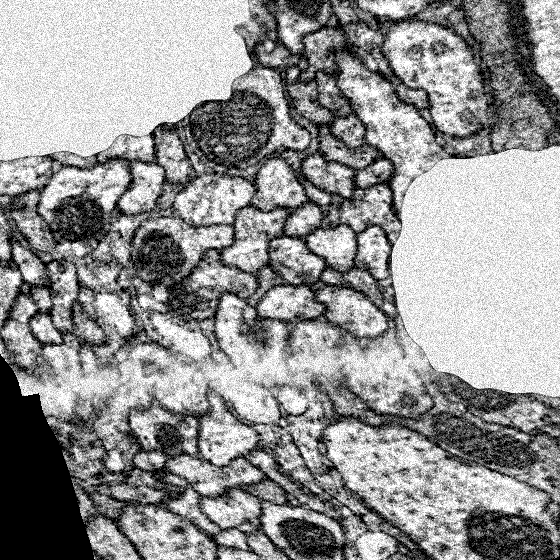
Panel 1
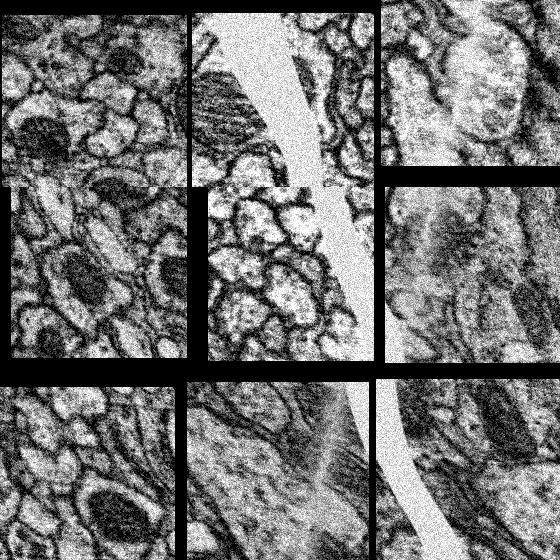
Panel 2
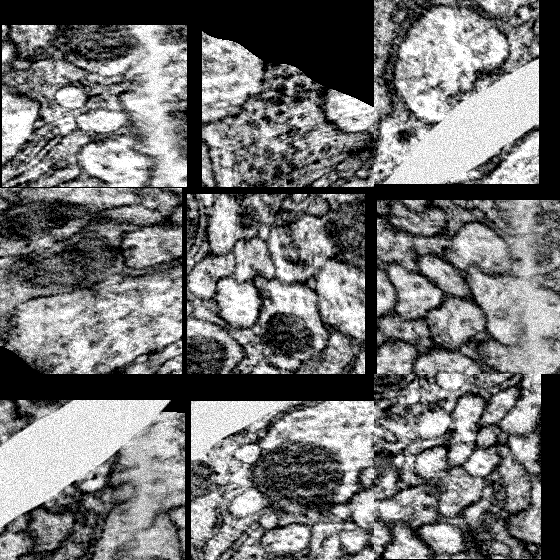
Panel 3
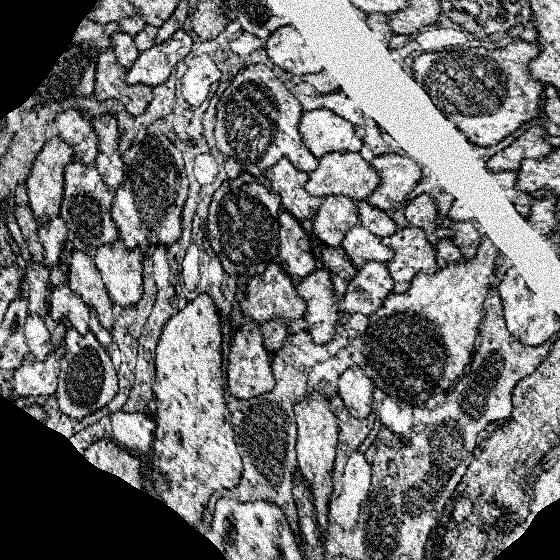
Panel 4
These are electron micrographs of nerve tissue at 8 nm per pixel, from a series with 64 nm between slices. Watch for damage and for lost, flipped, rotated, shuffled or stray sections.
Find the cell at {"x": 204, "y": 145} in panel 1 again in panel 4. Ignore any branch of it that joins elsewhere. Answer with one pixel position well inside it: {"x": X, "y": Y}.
{"x": 486, "y": 95}

